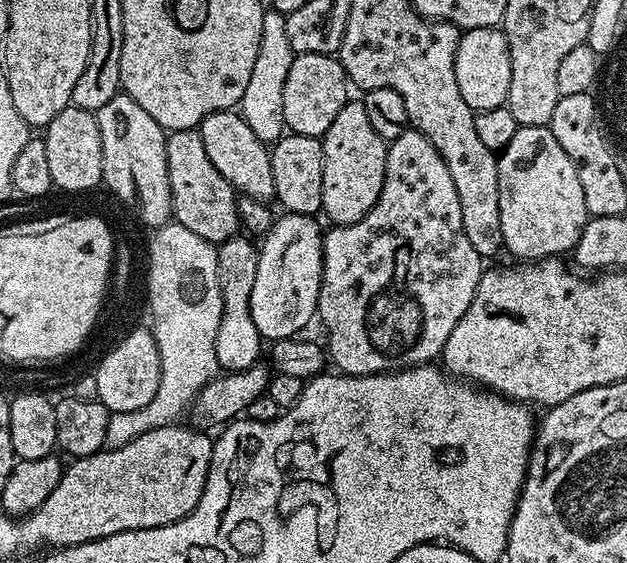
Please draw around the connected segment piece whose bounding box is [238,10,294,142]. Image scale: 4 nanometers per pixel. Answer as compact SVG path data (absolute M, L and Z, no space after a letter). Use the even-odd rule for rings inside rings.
M275 10L265 11L262 18L262 42L258 42L258 59L254 61L254 71L250 73L250 83L246 94L242 94L238 111L244 120L265 142L275 142L285 135L286 125L282 114L282 94L286 90L286 74L290 74L294 55L290 41L286 39L285 13Z

